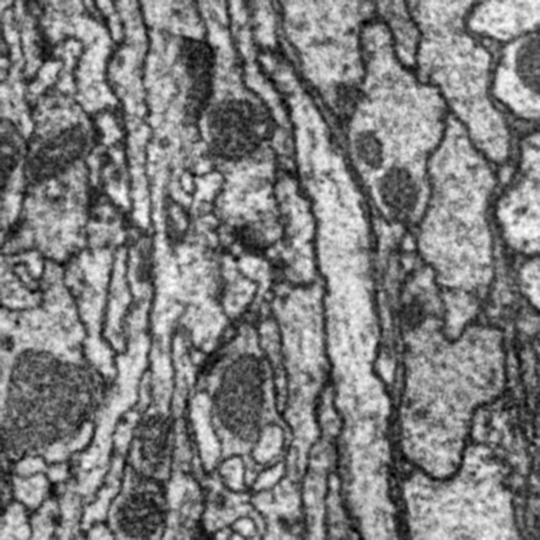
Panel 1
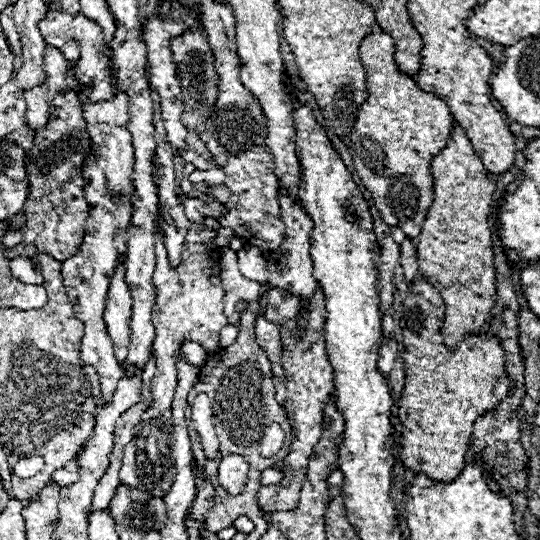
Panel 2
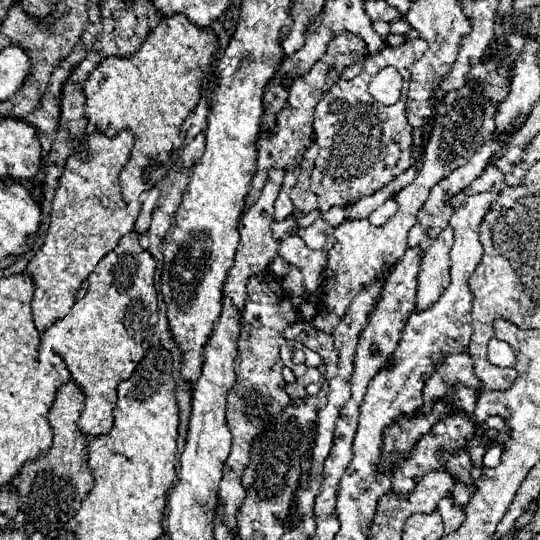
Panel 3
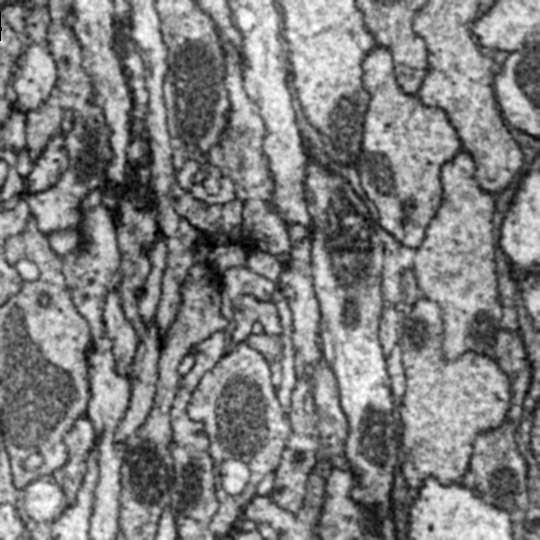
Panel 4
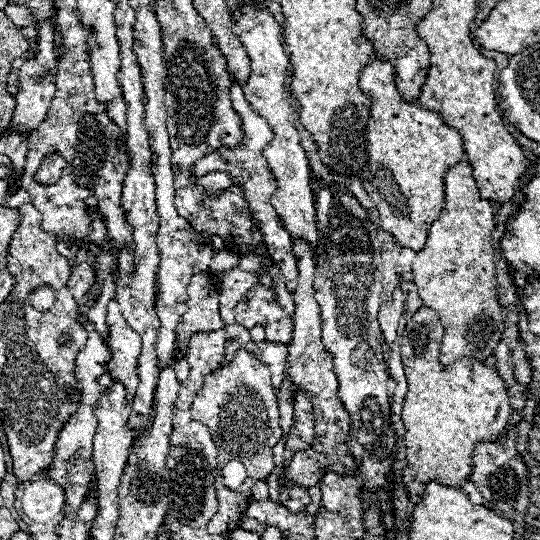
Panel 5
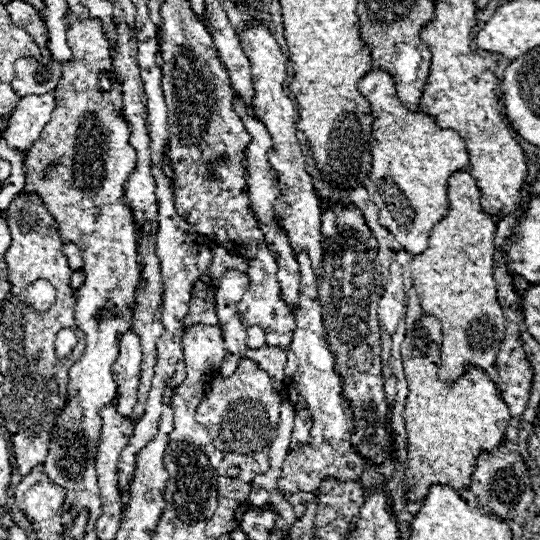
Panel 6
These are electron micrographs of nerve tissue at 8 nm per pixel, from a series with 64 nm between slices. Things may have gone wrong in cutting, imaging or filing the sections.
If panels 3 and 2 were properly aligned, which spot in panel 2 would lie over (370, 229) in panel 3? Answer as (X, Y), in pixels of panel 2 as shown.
(194, 336)

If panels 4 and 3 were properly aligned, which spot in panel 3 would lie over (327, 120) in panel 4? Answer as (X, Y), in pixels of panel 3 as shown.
(166, 379)

